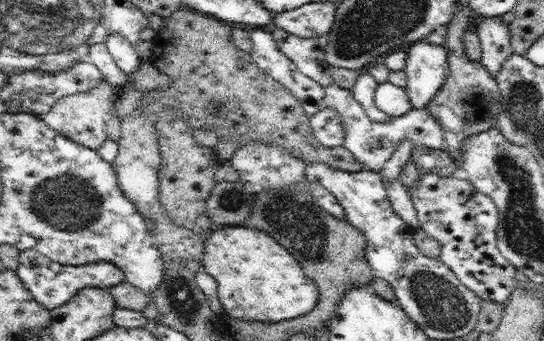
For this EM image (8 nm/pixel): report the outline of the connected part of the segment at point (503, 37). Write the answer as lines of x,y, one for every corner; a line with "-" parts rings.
500,16
477,17
475,23
482,49
480,63
495,78
506,59
514,53
509,24
503,23

